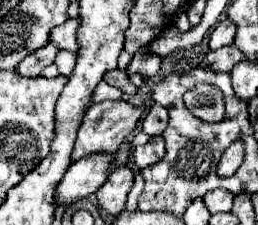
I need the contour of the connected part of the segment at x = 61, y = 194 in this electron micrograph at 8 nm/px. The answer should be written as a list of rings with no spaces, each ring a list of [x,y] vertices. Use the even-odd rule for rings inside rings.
[[[95,155],[95,159],[79,159],[79,163],[71,163],[55,189],[55,205],[73,205],[95,193],[107,181],[107,167],[111,161],[113,155],[107,155],[107,159]]]

